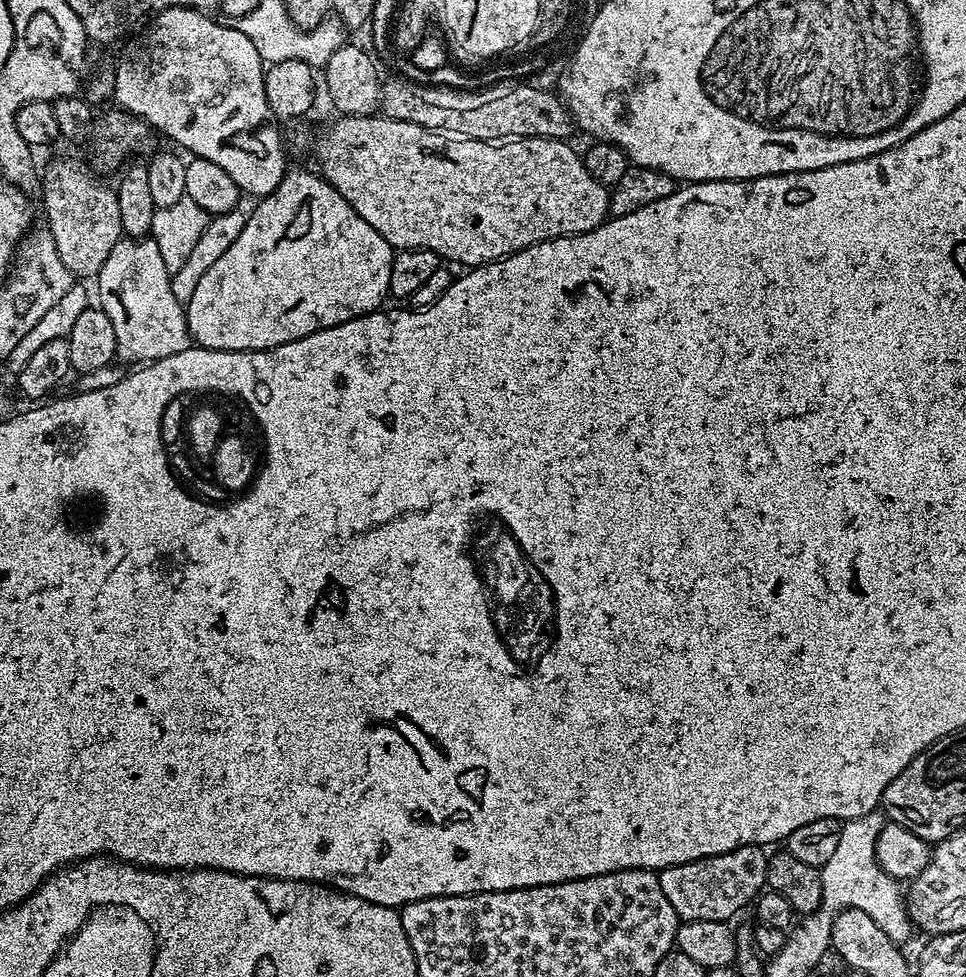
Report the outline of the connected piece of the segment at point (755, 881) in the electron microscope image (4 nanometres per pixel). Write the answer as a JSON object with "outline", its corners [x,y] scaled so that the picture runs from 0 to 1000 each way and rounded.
{"outline":[[[777,864],[752,874],[710,882],[702,886],[682,889],[685,915],[698,927],[701,938],[709,942],[757,943],[761,933],[777,926],[792,912],[795,900],[796,873],[788,865]]]}

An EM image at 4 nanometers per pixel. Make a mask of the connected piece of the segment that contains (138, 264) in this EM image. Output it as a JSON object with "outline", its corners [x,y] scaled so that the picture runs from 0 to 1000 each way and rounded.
{"outline":[[[126,244],[114,256],[114,264],[110,264],[110,272],[97,285],[99,299],[104,302],[101,313],[114,325],[118,334],[120,347],[120,368],[125,374],[148,375],[159,368],[176,366],[176,362],[184,362],[197,355],[195,342],[195,320],[187,304],[178,295],[179,284],[174,280],[168,268],[167,257],[161,247],[156,244]]]}

